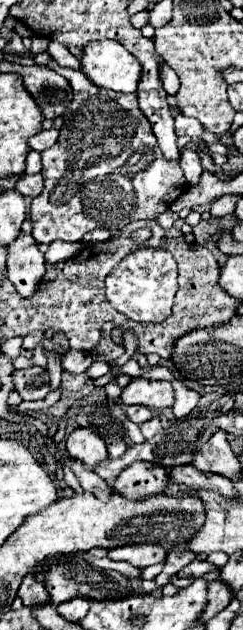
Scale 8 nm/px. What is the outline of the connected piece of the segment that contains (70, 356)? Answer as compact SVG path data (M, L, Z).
M69 350L62 360L62 369L72 374L85 372L93 363L90 354L78 350Z

